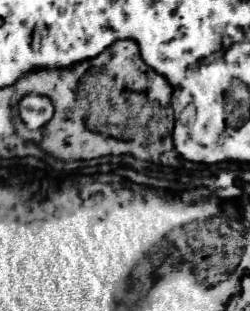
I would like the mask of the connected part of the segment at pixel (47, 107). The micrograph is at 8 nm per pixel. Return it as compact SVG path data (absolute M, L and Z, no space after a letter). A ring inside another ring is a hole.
M26 95L20 101L20 119L26 123L28 129L40 129L44 127L54 115L54 107L48 97L38 95Z

